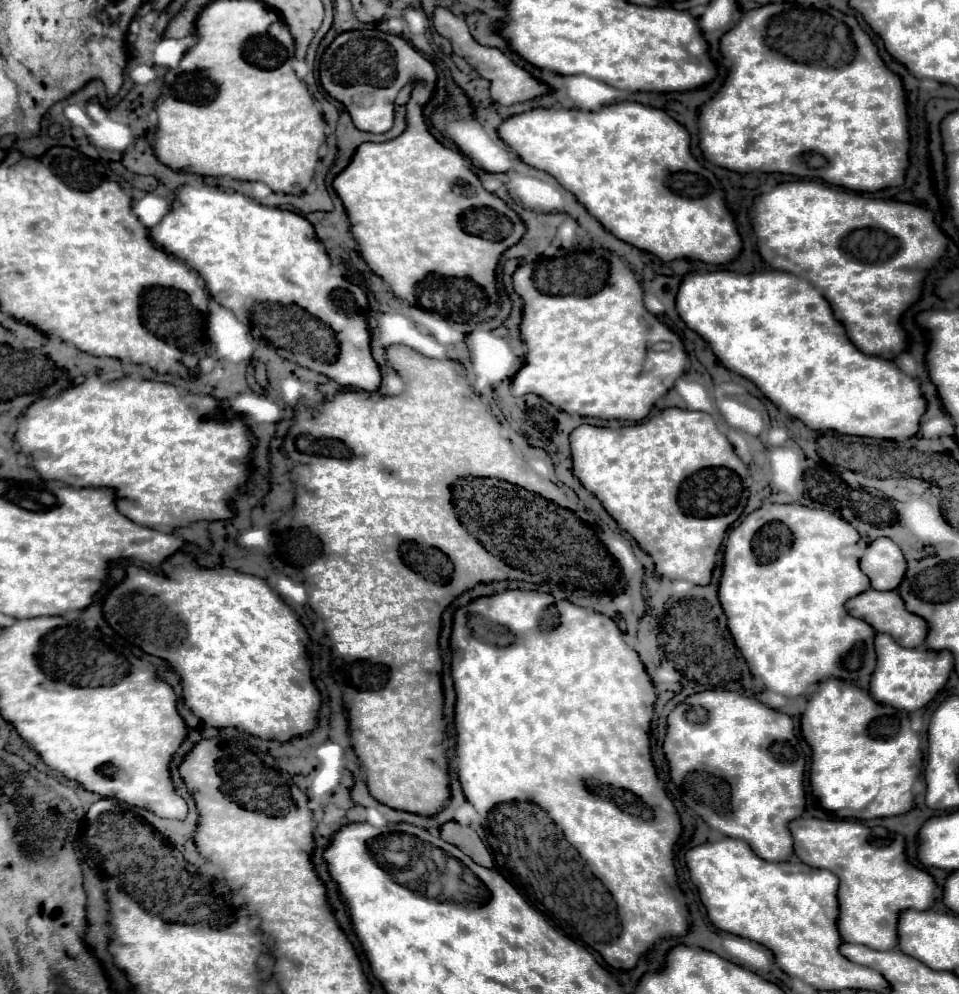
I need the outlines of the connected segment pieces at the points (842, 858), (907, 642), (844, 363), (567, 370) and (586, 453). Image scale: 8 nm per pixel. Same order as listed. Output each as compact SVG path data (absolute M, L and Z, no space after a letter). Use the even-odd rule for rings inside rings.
M796 818L788 824L794 840L794 856L812 868L824 868L838 876L838 906L840 914L836 926L840 938L850 944L862 944L872 950L892 950L896 948L896 920L898 912L904 908L926 910L934 902L934 880L926 870L912 866L904 854L904 838L892 834L882 826L866 828L856 820L818 820L818 818Z
M866 590L866 592L858 594L856 598L850 598L844 608L848 610L850 616L868 622L876 632L884 632L884 634L892 636L894 642L900 644L900 646L904 646L904 648L918 648L918 646L924 644L924 638L926 638L926 632L928 632L926 622L924 622L920 616L910 614L910 612L904 608L902 598L900 598L896 592Z
M778 270L754 274L688 272L678 286L676 310L684 324L710 344L724 368L754 382L778 410L798 418L808 428L884 440L902 440L918 432L918 420L926 408L918 380L898 370L890 360L862 354L846 338L828 302L810 282Z
M572 248L566 250L564 254L558 256L550 256L550 258L540 258L536 262L528 262L528 264L520 264L516 268L516 272L512 274L512 284L514 284L514 292L522 298L524 306L522 306L522 322L520 322L520 336L522 342L526 346L526 358L522 368L518 370L518 374L512 378L512 386L510 392L514 396L524 396L524 394L536 394L540 398L544 398L546 402L552 402L554 406L560 406L560 410L564 410L566 414L572 416L592 416L592 418L604 418L604 420L632 420L638 422L642 418L648 416L648 412L652 410L654 402L658 398L662 398L672 384L676 382L676 378L680 378L686 370L688 358L684 352L684 346L680 342L680 338L664 326L662 320L658 320L654 314L650 314L644 304L642 304L642 286L638 282L638 278L634 276L634 272L614 254L610 254L604 248ZM656 342L668 342L670 350L652 350L652 344Z
M666 408L646 422L622 428L578 426L572 430L572 474L592 492L604 510L652 558L654 572L666 580L686 580L706 586L728 526L744 510L744 472L748 466L734 454L728 438L706 412Z

